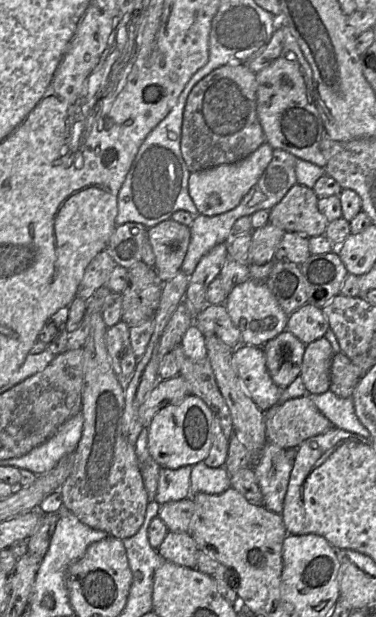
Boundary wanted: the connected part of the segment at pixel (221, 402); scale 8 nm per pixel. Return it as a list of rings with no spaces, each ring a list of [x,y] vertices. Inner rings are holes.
[[[180,345],[172,352],[175,355],[179,375],[188,383],[189,393],[201,398],[219,418],[224,435],[229,439],[234,434],[230,410],[222,396],[210,361],[207,358],[192,360],[188,358]]]

